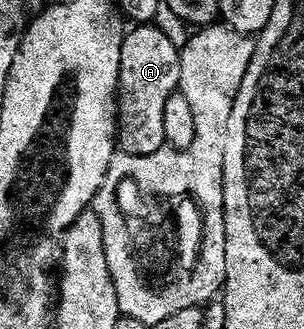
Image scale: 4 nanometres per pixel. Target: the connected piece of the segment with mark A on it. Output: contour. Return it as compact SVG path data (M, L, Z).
M135 26L124 35L121 46L121 70L119 71L119 94L117 97L117 148L123 156L146 158L163 152L165 138L165 104L180 91L182 58L181 48L175 45L159 26Z

